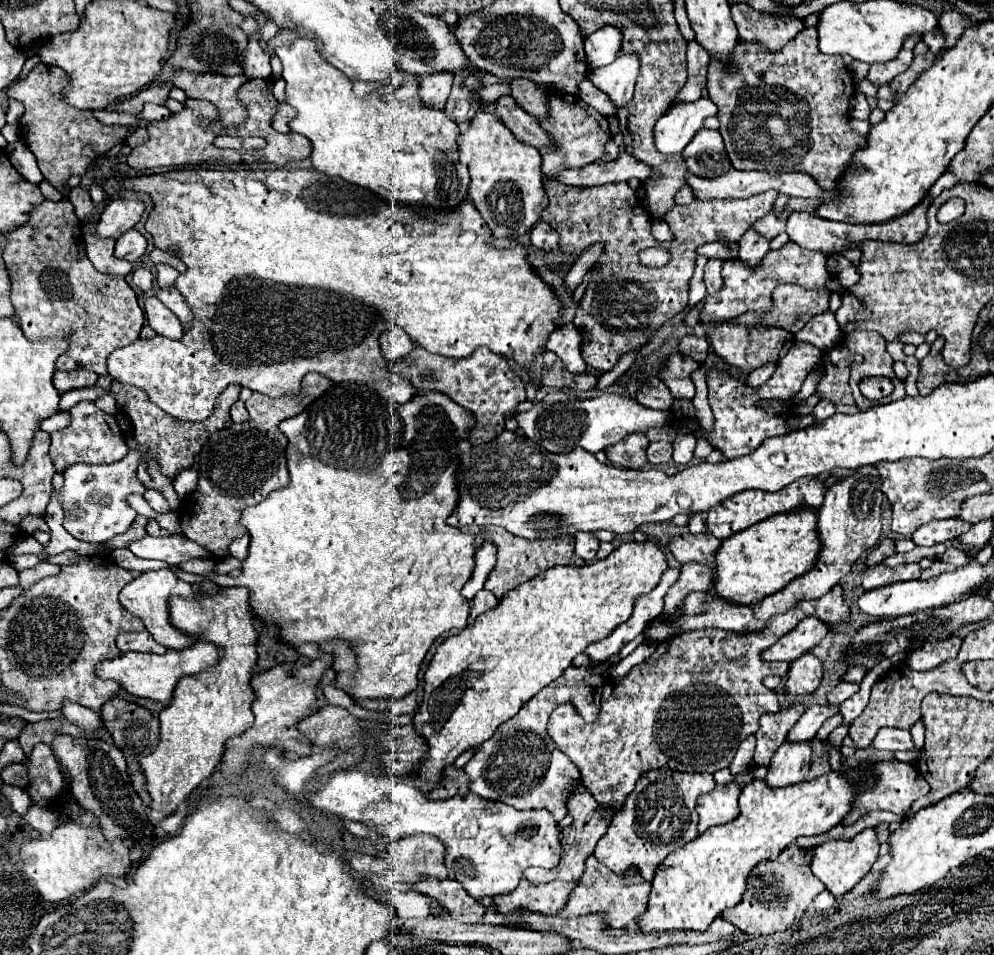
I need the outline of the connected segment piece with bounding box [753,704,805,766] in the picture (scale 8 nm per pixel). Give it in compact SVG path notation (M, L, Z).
M793 704L787 710L781 710L777 714L767 714L765 718L761 718L761 726L755 734L757 746L755 746L755 756L753 756L753 762L757 766L769 766L771 756L783 744L787 732L793 728L793 724L799 720L803 712L805 708L801 704Z

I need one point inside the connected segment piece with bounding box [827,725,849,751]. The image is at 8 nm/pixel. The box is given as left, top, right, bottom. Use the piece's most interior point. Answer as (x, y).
(836, 737)

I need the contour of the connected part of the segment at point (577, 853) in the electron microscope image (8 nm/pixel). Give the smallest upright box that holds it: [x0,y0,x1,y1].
[523,786,611,886]

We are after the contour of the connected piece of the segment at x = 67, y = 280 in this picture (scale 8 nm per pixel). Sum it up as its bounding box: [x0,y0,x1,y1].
[3,198,143,374]

